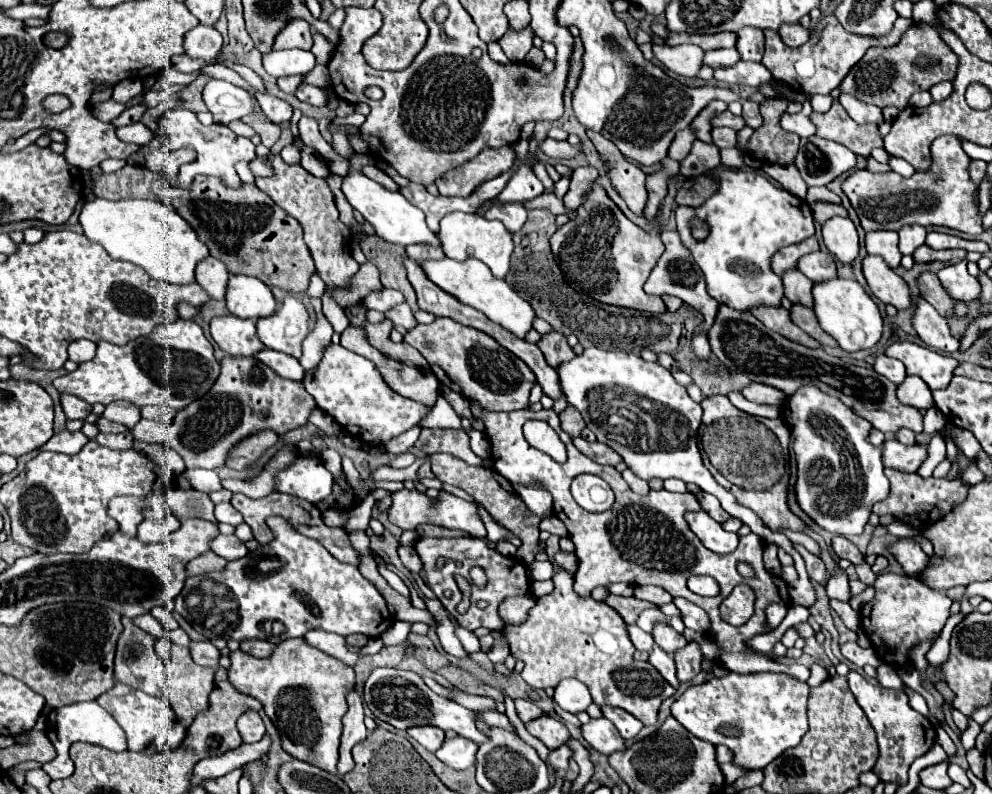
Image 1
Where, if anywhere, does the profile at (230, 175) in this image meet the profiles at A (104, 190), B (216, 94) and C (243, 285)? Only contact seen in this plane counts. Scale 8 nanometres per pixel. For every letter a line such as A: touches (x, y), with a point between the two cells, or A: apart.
A: touches (205, 176)
B: touches (219, 123)
C: apart

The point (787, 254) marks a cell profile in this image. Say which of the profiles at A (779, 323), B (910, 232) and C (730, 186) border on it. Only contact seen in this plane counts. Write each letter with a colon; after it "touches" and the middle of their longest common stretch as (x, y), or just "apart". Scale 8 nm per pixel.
A: apart
B: apart
C: touches (783, 248)

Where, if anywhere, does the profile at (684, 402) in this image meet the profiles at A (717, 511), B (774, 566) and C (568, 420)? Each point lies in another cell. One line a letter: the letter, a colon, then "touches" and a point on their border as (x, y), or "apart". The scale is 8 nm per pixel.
A: touches (717, 499)
B: touches (773, 543)
C: touches (579, 413)

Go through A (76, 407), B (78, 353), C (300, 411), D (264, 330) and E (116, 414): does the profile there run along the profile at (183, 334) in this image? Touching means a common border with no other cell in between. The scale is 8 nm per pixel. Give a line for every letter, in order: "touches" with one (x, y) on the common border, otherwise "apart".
A: touches (78, 396)
B: touches (92, 357)
C: touches (209, 388)
D: apart
E: touches (123, 399)

